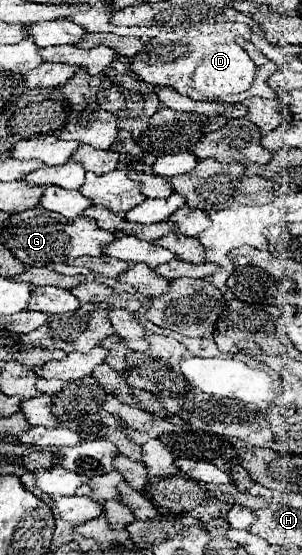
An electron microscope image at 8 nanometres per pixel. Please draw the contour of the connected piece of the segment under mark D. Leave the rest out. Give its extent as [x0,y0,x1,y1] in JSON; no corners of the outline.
[133,23,277,103]

